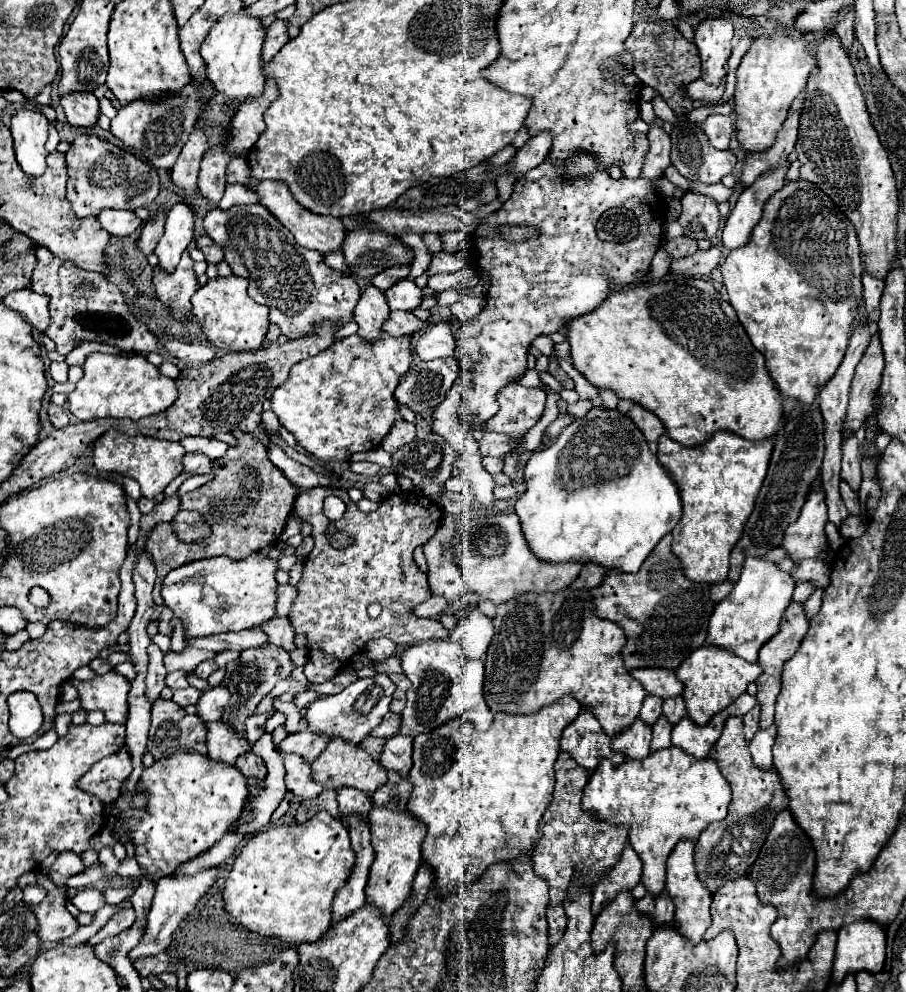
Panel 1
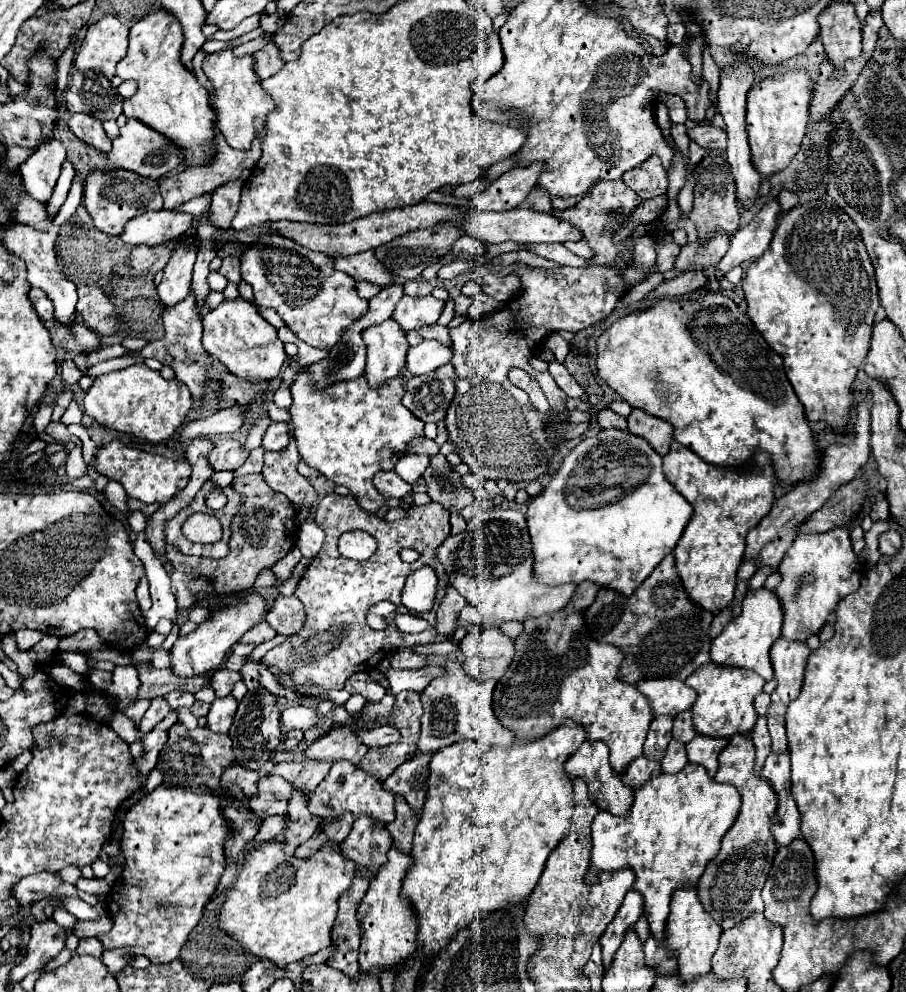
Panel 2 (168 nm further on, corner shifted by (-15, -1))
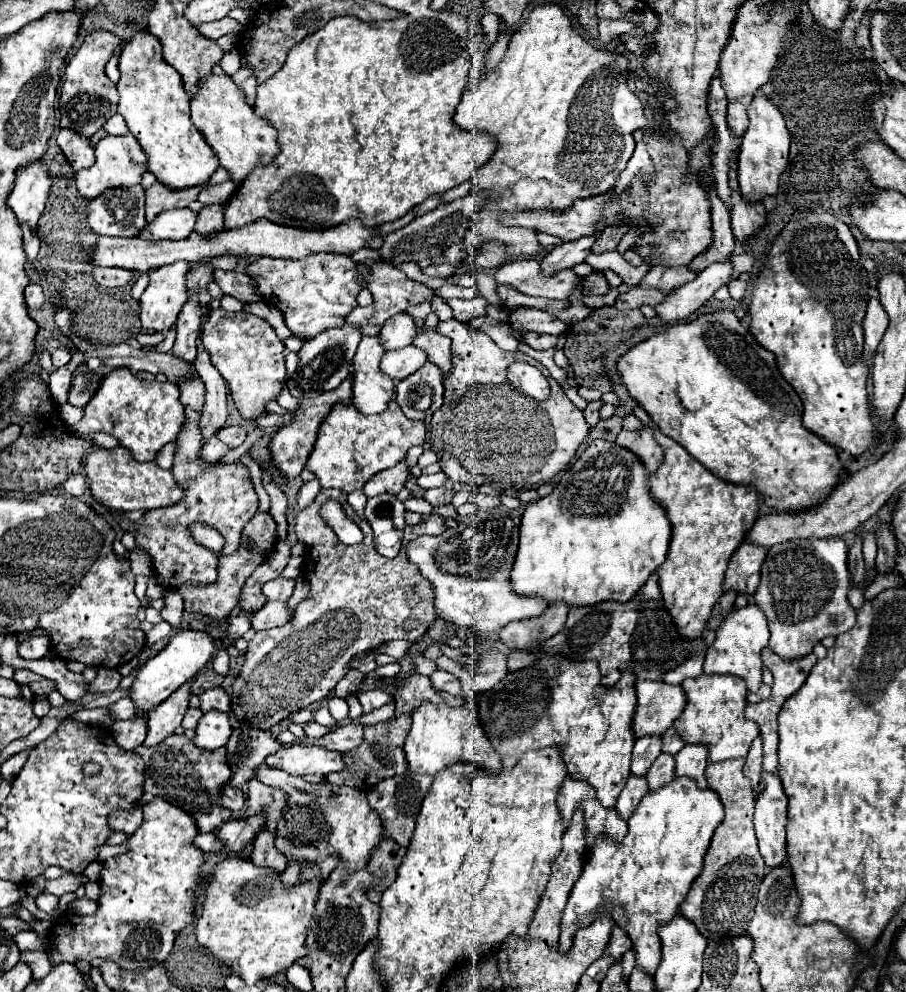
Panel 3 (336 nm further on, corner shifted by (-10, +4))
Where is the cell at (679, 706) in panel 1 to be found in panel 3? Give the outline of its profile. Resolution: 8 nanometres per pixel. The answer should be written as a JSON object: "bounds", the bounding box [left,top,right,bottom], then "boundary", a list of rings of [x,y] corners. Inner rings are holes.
{"bounds":[663,726,685,756],"boundary":[[[671,726],[671,728],[663,734],[663,752],[669,752],[669,754],[675,756],[683,746],[685,746],[683,738],[679,738],[679,732],[675,732],[675,726]]]}

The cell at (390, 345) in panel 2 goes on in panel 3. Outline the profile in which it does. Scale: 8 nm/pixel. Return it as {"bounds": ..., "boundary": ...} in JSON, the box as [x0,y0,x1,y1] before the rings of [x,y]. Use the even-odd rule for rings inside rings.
{"bounds":[353,334,395,414],"boundary":[[[379,334],[363,336],[353,358],[353,404],[363,414],[379,414],[387,408],[387,402],[393,396],[395,382],[379,370],[379,358],[385,350],[379,342]]]}

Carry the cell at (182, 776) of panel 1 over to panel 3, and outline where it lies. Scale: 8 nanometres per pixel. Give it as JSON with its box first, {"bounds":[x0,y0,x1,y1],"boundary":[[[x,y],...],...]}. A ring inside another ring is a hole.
{"bounds":[49,798,207,970],"boundary":[[[153,798],[149,804],[143,806],[143,822],[141,826],[125,840],[129,850],[115,858],[109,858],[103,866],[99,886],[101,898],[99,908],[93,916],[79,916],[79,914],[63,914],[51,930],[51,944],[53,954],[49,956],[53,964],[61,962],[75,962],[75,960],[93,960],[93,958],[109,958],[117,966],[125,970],[147,970],[159,962],[163,962],[169,952],[173,950],[173,942],[177,934],[187,928],[195,920],[195,904],[197,904],[197,890],[207,882],[203,874],[205,854],[201,848],[193,844],[195,836],[199,834],[195,826],[195,818],[179,806],[163,800]]]}

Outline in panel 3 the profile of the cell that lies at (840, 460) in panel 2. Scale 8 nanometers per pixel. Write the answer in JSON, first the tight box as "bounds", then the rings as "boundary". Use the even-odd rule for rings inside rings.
{"bounds":[723,540,767,594],"boundary":[[[743,540],[743,544],[733,552],[723,590],[737,590],[745,594],[753,594],[759,586],[759,574],[763,558],[767,556],[767,546],[755,546],[751,540]]]}

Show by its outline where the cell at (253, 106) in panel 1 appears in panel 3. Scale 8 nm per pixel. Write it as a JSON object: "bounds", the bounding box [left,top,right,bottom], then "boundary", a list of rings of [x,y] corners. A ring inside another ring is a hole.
{"bounds":[145,182,207,222],"boundary":[[[155,182],[145,192],[145,210],[147,210],[147,222],[151,222],[159,212],[171,210],[171,208],[185,208],[189,202],[197,200],[197,194],[207,186],[191,186],[189,190],[171,190],[169,186],[163,186],[163,182]]]}

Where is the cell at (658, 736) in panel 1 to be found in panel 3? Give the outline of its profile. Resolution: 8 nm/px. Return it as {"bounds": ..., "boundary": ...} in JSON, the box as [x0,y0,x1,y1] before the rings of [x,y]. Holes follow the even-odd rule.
{"bounds":[647,754,675,790],"boundary":[[[661,754],[651,770],[647,772],[647,782],[649,782],[649,790],[657,790],[659,786],[667,784],[671,778],[675,776],[675,758],[671,754]]]}

